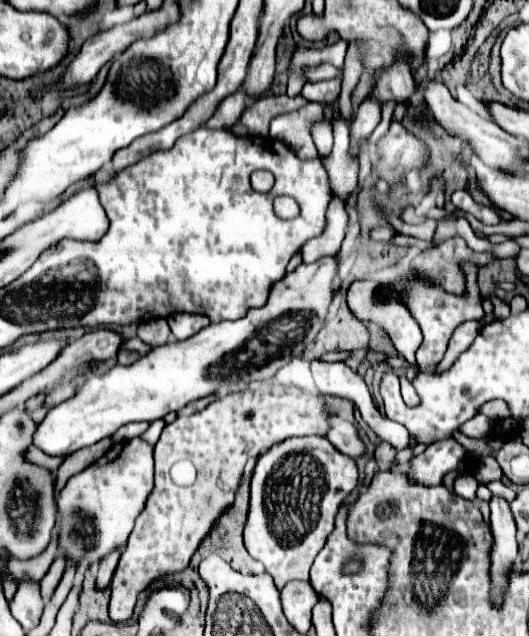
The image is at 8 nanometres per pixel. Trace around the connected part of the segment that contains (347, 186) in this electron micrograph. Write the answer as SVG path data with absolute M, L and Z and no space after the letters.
M338 99L334 101L332 117L334 143L332 154L322 158L324 170L328 174L328 182L332 184L332 192L346 200L358 184L358 162L348 156L348 126L340 117Z

